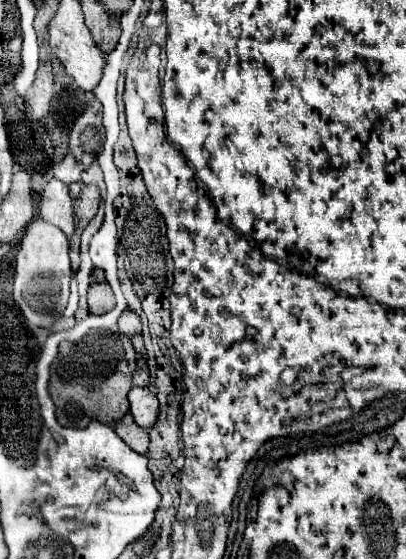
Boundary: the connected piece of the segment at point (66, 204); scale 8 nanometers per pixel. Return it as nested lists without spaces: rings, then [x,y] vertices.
[[[52,179],[44,191],[42,191],[42,207],[40,217],[56,227],[60,227],[66,237],[74,233],[74,213],[72,213],[72,201],[68,195],[68,185]]]

